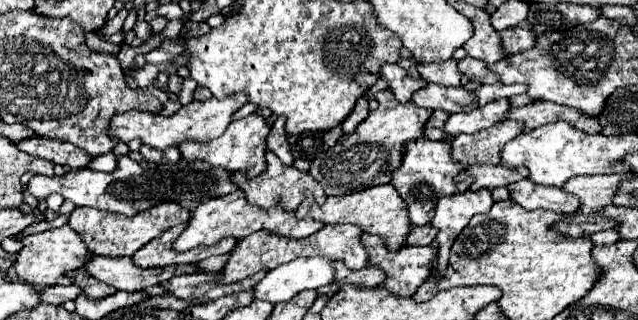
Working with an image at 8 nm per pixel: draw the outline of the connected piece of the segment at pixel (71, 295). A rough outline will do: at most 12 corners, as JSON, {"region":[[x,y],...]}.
{"region":[[49,286],[41,290],[45,304],[75,300],[83,290],[71,286]]}

